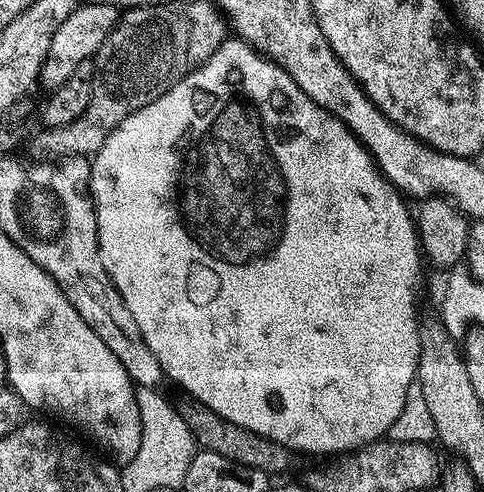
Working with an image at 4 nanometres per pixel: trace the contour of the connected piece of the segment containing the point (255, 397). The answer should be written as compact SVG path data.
M227 39L198 69L180 79L160 99L148 103L148 107L140 107L140 111L132 111L124 123L108 135L105 143L93 154L90 166L90 195L94 199L94 213L98 216L98 257L104 263L104 271L108 271L110 282L120 291L128 311L132 311L132 319L136 319L136 327L140 327L140 335L144 335L144 343L148 343L152 355L160 363L163 374L170 377L186 393L195 397L198 405L207 405L216 415L220 415L228 423L236 423L236 427L248 427L248 431L256 431L264 439L272 439L295 454L301 453L342 453L350 455L367 445L383 440L387 436L392 423L399 418L404 409L408 387L416 384L418 375L418 356L422 346L422 329L418 325L418 288L422 285L422 265L424 254L418 239L418 226L415 214L406 206L407 198L399 192L381 172L366 146L358 136L338 117L333 117L327 109L319 107L315 101L308 99L304 91L291 79L282 68L269 57L258 52L254 46L241 39Z

